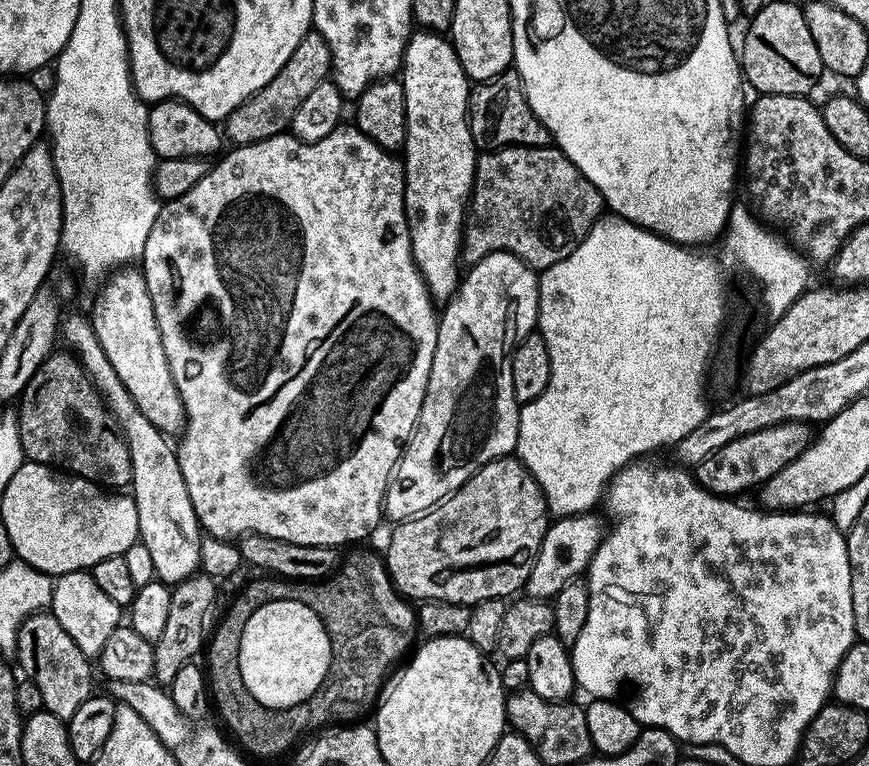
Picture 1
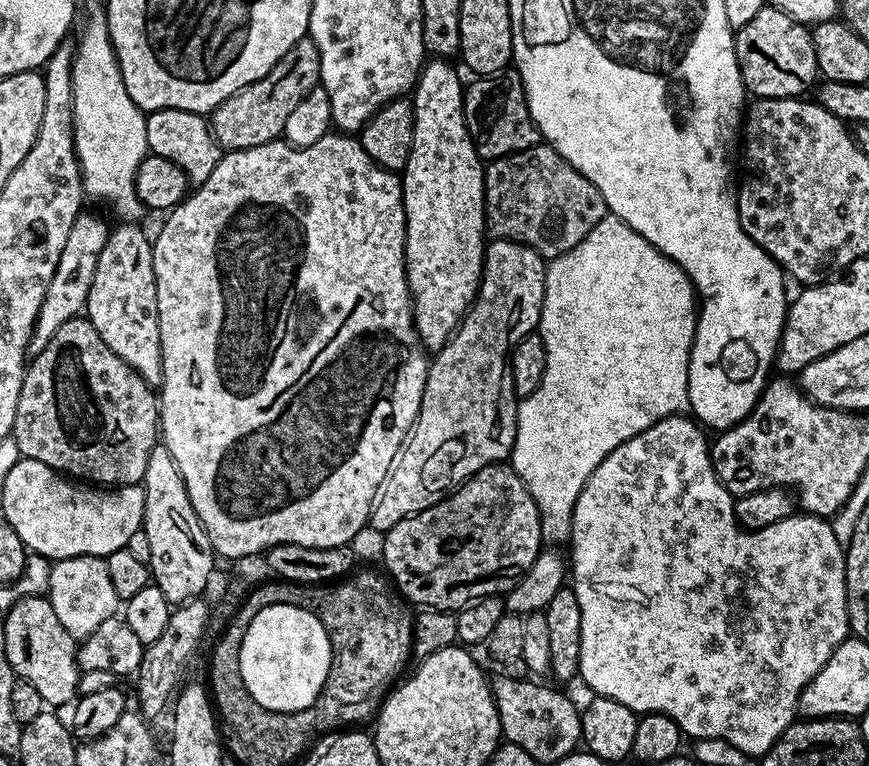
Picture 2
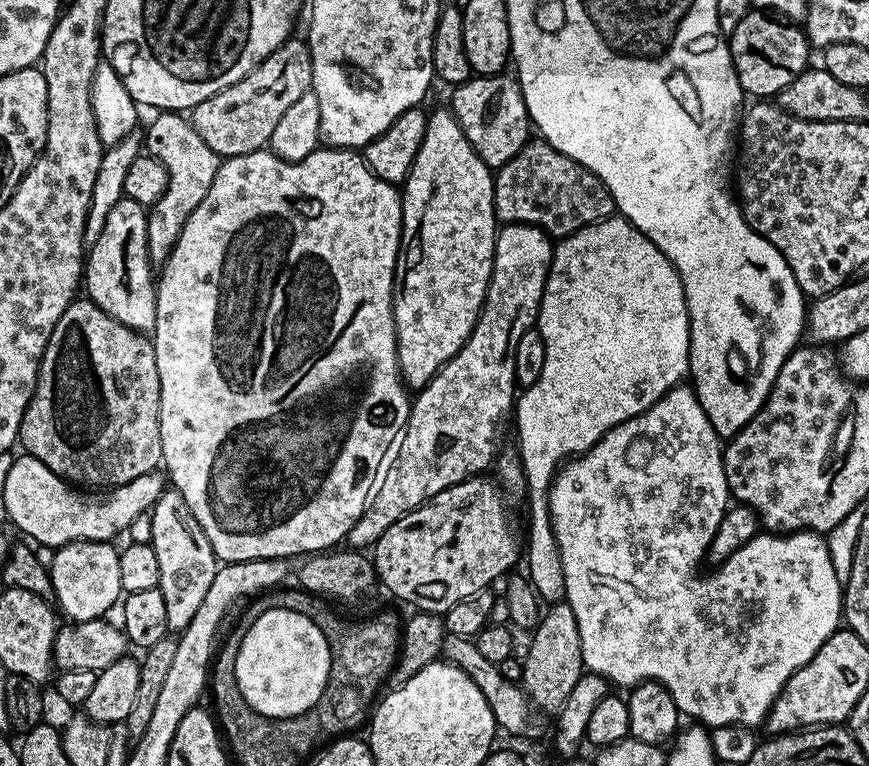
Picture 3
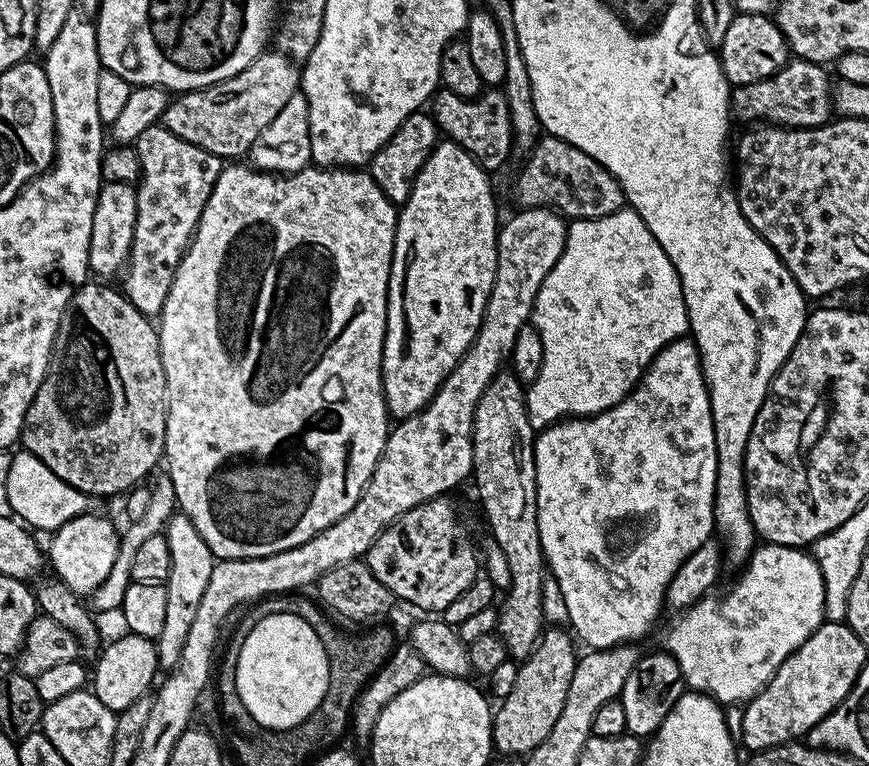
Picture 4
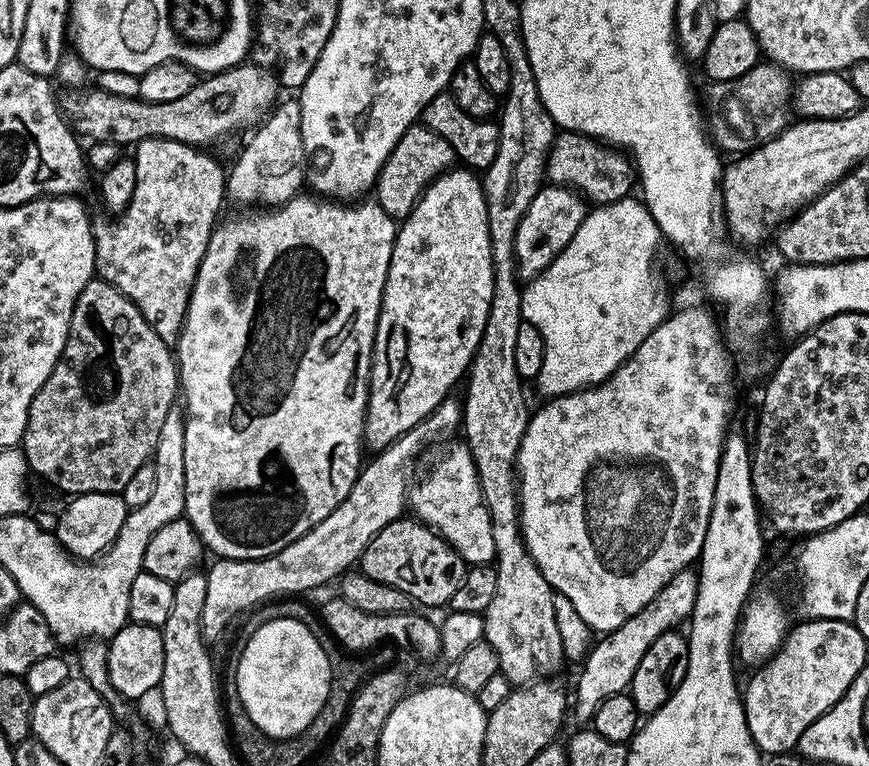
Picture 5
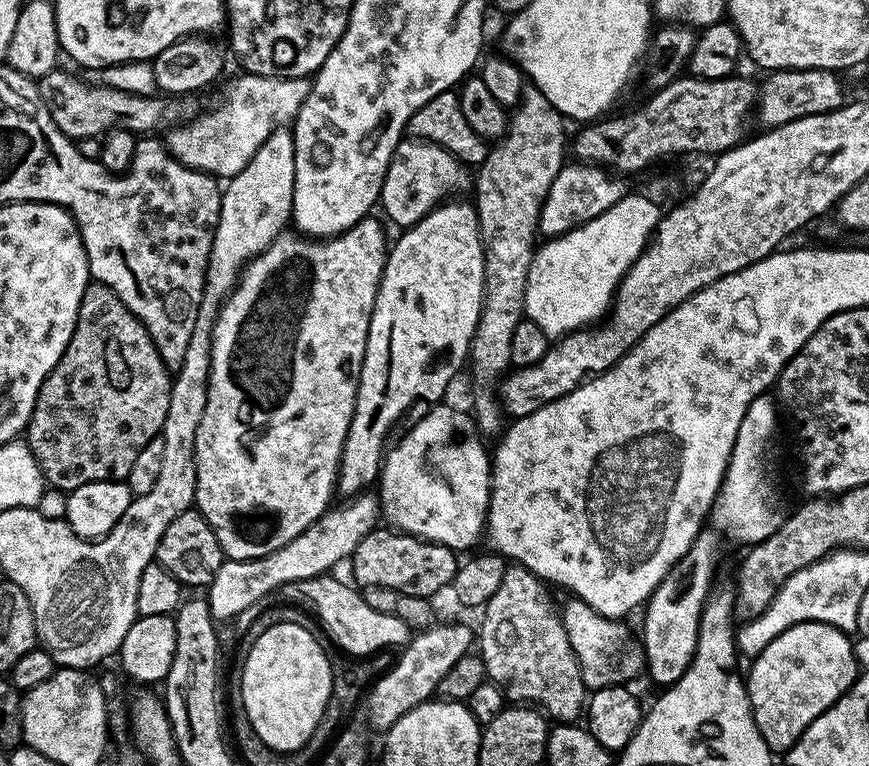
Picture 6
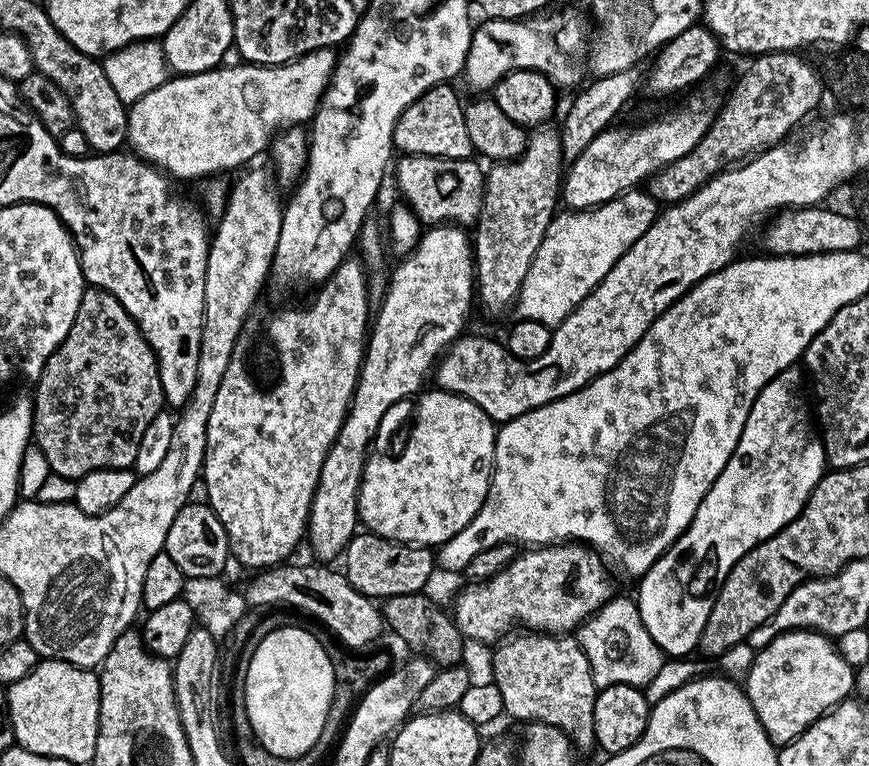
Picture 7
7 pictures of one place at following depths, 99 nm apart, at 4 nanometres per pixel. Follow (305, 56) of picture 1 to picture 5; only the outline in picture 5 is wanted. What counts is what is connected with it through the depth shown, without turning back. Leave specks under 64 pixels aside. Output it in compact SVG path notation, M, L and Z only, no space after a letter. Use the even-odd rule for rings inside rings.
M245 62L197 79L196 85L186 90L182 98L170 98L170 102L119 96L99 86L88 86L68 94L72 96L62 100L62 112L71 127L81 137L89 136L87 139L92 142L101 140L117 146L135 146L150 138L166 138L193 146L208 146L204 144L212 144L231 132L251 129L277 103L276 92L278 81L269 69Z

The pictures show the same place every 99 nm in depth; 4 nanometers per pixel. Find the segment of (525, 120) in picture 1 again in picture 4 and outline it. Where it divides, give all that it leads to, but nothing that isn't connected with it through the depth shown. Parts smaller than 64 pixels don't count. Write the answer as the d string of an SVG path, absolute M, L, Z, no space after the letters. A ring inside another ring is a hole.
M441 87L430 101L430 115L436 119L441 133L462 146L462 150L469 152L489 174L495 174L507 162L508 155L513 155L510 106L503 91L485 90L475 100L467 100L449 88Z

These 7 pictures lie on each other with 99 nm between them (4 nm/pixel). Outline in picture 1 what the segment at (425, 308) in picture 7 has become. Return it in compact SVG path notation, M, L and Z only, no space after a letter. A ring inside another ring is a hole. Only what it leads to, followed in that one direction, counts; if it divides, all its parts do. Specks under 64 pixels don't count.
M413 31L404 51L402 79L406 94L404 209L412 257L433 301L447 302L462 279L464 217L476 173L478 149L468 125L470 81L447 35Z

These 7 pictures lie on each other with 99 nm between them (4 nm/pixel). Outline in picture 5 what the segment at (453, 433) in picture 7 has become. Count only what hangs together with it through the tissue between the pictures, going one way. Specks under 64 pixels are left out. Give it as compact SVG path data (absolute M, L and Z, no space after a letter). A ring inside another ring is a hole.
M445 443L428 469L408 489L407 503L415 519L436 529L440 537L463 558L465 565L491 565L496 559L494 534L490 531L490 514L484 505L474 458L467 443Z

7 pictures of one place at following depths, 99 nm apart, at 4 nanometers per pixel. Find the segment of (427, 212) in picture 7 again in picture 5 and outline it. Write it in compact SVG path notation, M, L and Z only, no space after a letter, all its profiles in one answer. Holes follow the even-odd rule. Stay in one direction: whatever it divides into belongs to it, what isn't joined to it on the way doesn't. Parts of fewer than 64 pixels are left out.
M422 122L414 123L408 127L406 134L402 134L402 138L398 138L394 150L390 150L390 158L386 158L374 185L374 199L382 206L382 210L386 210L386 214L394 218L406 217L412 213L413 206L420 201L424 189L456 163L456 151L454 146L450 146L450 142L446 142L446 138L438 138L438 134L434 134L434 130L430 130Z

